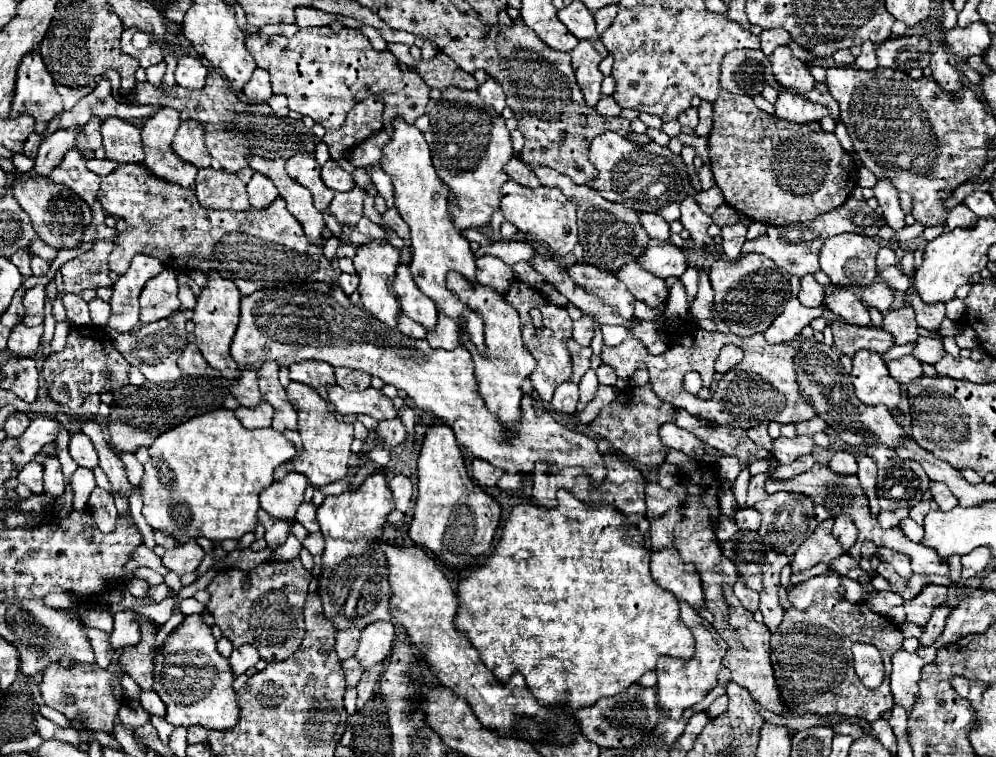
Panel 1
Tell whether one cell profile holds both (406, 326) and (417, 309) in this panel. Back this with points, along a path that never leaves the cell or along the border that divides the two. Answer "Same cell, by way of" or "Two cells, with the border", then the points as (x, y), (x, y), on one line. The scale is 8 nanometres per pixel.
Two cells, with the border (402, 313), (405, 314), (405, 316), (408, 316), (409, 318), (416, 320), (419, 324), (422, 324), (428, 331)

